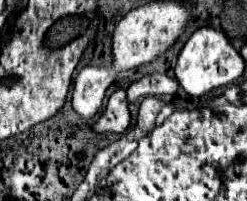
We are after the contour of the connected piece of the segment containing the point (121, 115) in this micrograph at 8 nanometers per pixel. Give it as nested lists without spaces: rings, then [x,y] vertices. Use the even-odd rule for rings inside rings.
[[[119,89],[109,97],[105,111],[95,123],[91,123],[91,129],[95,133],[125,133],[129,123],[131,115],[127,109],[127,95],[123,89]]]

